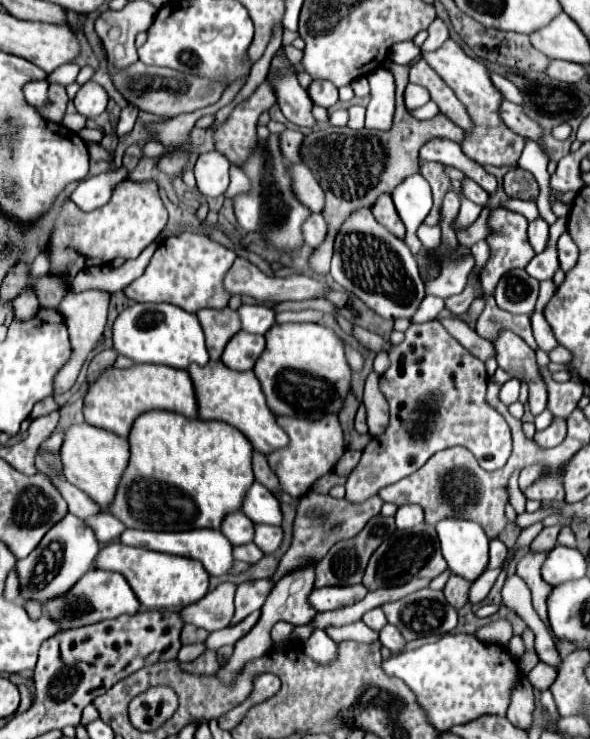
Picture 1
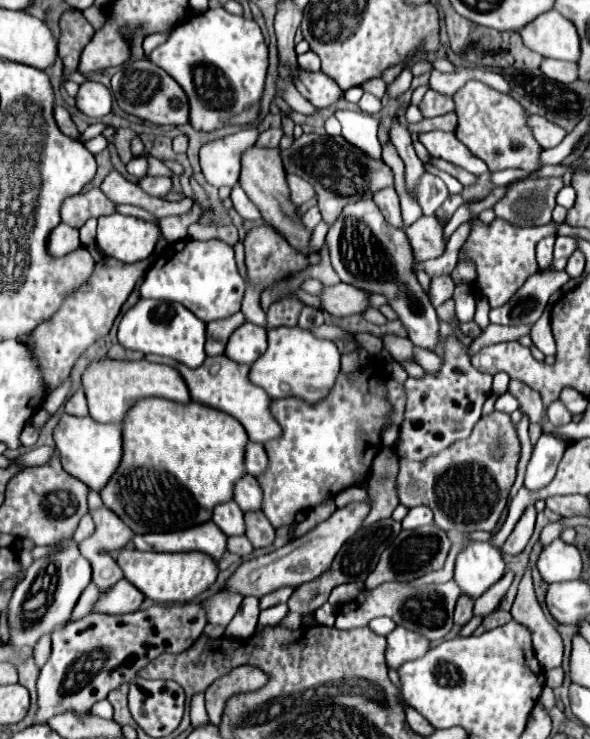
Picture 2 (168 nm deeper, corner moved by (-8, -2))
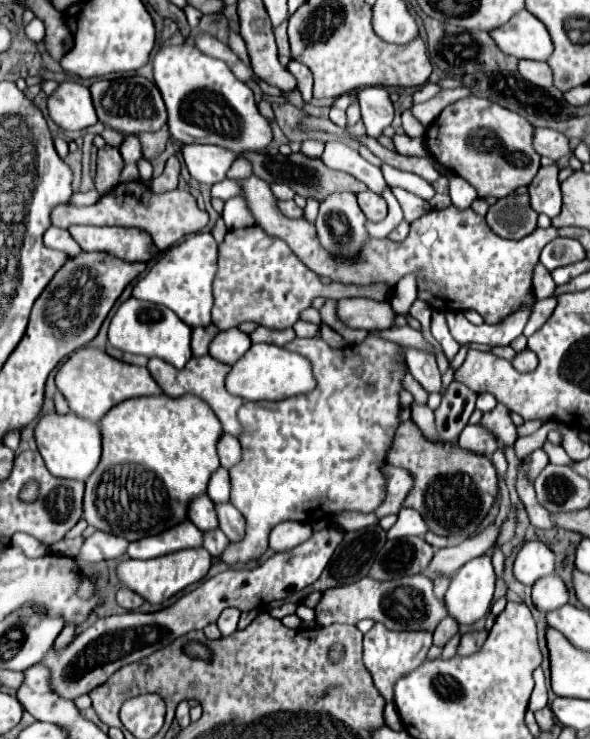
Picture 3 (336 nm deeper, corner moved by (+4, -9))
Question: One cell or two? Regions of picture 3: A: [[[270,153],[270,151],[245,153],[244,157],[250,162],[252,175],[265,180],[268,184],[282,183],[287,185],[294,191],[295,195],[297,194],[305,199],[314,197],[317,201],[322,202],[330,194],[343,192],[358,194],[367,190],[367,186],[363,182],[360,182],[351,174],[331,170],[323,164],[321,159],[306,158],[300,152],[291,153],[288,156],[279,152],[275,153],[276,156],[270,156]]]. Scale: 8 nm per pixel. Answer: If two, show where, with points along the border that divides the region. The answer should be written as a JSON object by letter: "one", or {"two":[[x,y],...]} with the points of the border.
{"A":"one"}

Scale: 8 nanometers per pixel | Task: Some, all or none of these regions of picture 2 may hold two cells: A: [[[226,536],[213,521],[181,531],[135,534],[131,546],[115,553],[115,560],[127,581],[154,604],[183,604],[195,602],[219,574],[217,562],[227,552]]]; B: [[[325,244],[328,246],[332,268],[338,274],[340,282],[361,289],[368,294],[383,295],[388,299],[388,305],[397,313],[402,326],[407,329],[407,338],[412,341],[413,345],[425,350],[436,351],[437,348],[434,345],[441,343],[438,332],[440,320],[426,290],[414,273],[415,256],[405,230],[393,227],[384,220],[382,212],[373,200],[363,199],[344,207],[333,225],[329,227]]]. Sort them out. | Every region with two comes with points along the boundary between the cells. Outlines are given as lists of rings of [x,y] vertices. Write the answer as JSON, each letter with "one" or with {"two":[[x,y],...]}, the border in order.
{"A":{"two":[[130,546],[144,551],[165,551],[168,553],[198,551],[207,554],[217,561]]},"B":"one"}

